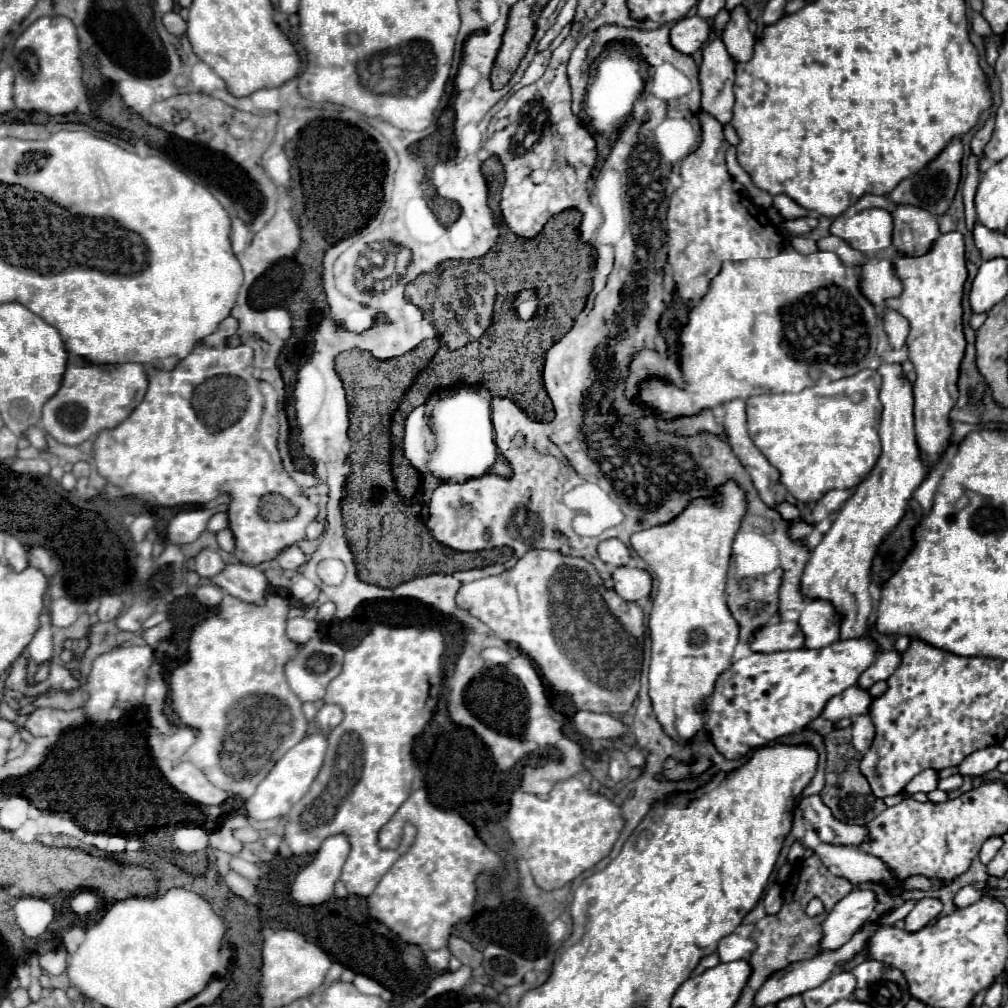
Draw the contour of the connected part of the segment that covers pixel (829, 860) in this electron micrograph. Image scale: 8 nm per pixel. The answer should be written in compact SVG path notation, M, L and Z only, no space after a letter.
M818 844L812 848L812 854L822 860L822 864L836 876L848 878L852 884L890 880L884 864L850 846L834 846L834 844Z

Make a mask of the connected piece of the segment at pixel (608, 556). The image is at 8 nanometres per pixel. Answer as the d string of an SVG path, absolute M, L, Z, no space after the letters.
M610 538L598 546L598 556L602 562L612 566L626 566L630 562L630 550L618 538Z

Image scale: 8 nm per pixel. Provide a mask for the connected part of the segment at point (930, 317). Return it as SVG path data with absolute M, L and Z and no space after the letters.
M960 232L940 234L924 256L898 254L892 258L892 266L904 290L900 296L886 300L886 306L898 310L910 322L906 346L908 360L916 370L916 380L912 384L916 440L922 460L932 468L940 462L950 440L948 414L958 400L956 382L966 348L962 332L962 292L968 276L964 262L964 238Z

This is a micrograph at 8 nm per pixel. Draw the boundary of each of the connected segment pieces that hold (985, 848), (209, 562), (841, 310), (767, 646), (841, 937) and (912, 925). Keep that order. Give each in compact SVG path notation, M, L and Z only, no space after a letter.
M988 838L982 844L982 848L980 848L980 860L982 860L982 864L988 864L996 856L996 852L1000 848L1002 848L1002 840L1000 838Z
M200 550L196 556L194 556L194 570L202 576L202 578L212 578L216 574L220 574L224 570L224 560L218 552L214 550Z
M792 246L784 248L778 256L768 258L768 260L742 260L742 262L724 262L722 270L716 278L712 278L710 282L710 290L706 292L706 296L690 310L688 314L688 322L680 332L680 374L682 374L682 382L684 388L676 386L672 380L668 378L650 378L640 382L640 390L638 394L632 398L632 402L638 402L646 408L652 408L656 412L660 412L662 420L676 420L682 416L694 416L700 414L708 408L714 408L718 404L730 402L730 400L746 400L754 394L766 394L766 392L800 392L808 386L814 386L814 380L818 380L820 376L828 376L830 380L838 380L844 376L852 376L858 374L860 370L868 368L870 362L876 358L876 348L880 342L880 320L876 314L876 308L872 302L868 302L868 298L864 298L864 294L860 292L860 272L856 268L848 268L846 264L840 262L840 258L834 252L814 252L814 254L800 254L796 252Z
M784 620L756 630L750 642L752 652L780 652L798 648L804 648L804 636L796 622L784 622Z
M854 888L846 898L842 898L832 912L826 916L822 926L820 950L836 950L836 946L844 946L848 938L874 916L876 894L872 890Z
M924 898L920 900L914 910L904 918L904 928L908 932L916 932L922 930L924 926L928 926L942 910L942 902L936 898Z

